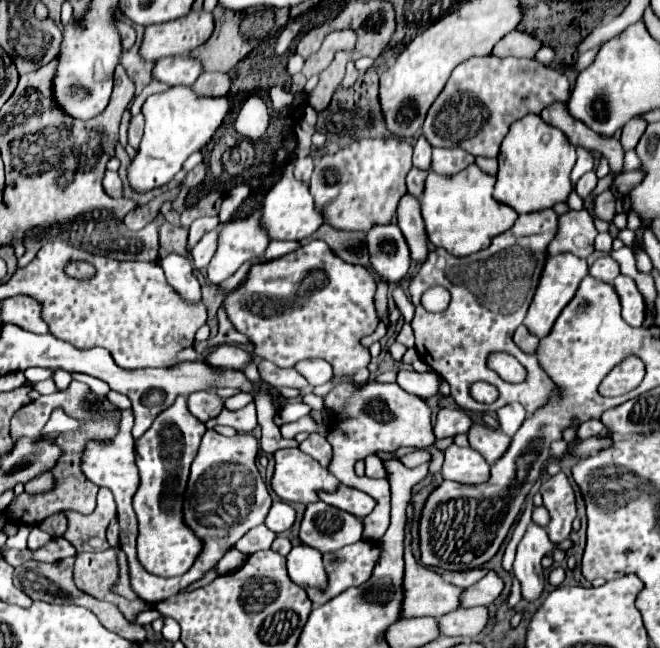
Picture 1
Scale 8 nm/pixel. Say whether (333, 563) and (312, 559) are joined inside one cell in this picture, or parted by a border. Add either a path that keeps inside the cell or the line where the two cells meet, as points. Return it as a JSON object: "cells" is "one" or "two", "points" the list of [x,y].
{"cells":"two","points":[[304,589],[305,587],[326,586],[327,576],[326,571],[324,570],[322,553]]}

